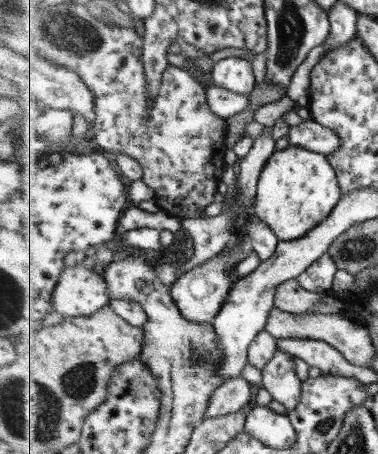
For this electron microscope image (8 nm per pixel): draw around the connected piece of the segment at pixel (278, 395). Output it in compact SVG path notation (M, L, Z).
M277 350L273 359L262 369L264 389L272 399L287 406L287 412L295 410L303 389L303 380L297 374L297 364L292 353Z

